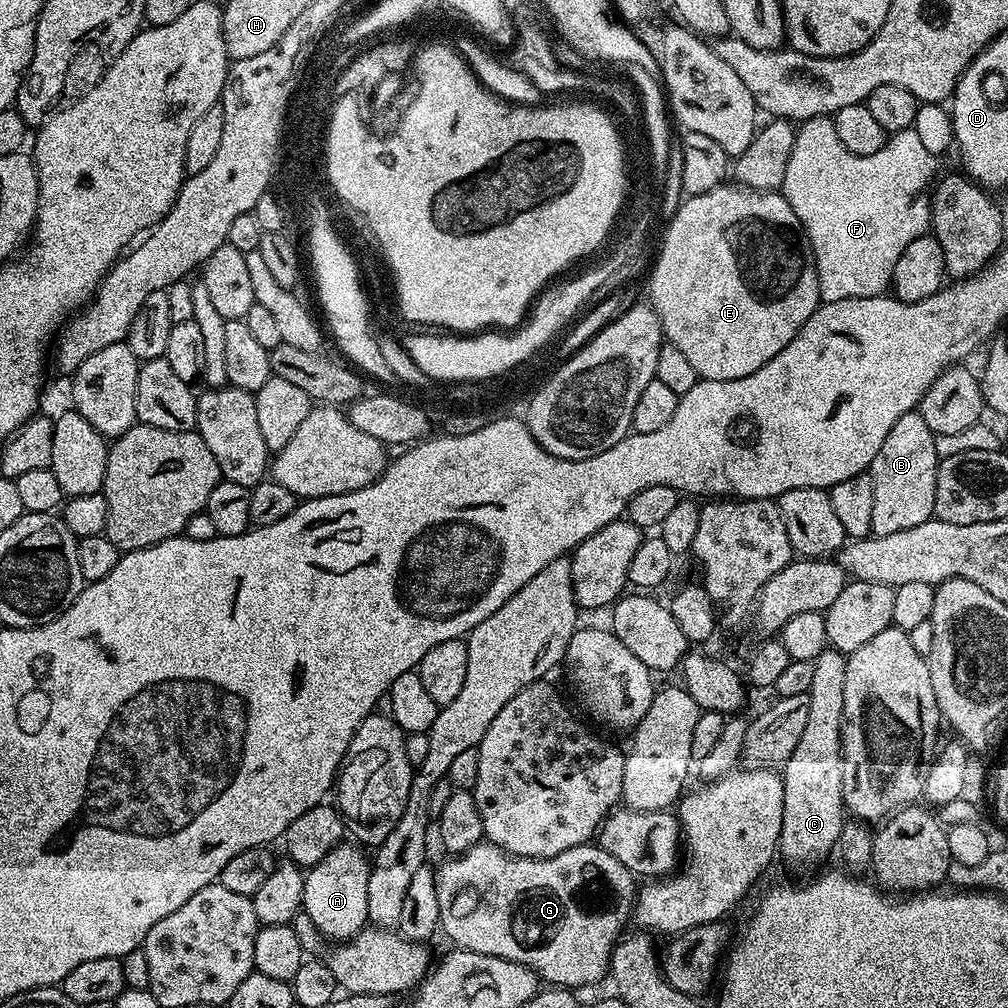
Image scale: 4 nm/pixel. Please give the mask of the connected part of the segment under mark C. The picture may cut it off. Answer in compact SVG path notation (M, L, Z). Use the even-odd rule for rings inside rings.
M826 648L813 661L813 681L808 697L809 713L805 729L790 758L782 766L783 806L779 855L790 864L816 864L838 845L846 821L843 756L841 754L841 718L845 710L847 657L845 653Z

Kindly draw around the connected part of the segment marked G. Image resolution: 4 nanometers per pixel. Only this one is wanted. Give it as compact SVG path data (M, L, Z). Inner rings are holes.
M481 842L463 855L456 854L445 862L441 868L435 869L436 885L438 886L438 906L440 907L440 926L443 935L448 935L453 940L457 949L473 952L474 954L490 954L494 958L513 960L526 966L540 977L548 986L559 986L569 990L577 990L583 984L596 984L600 979L607 977L612 962L612 949L616 947L625 931L624 923L629 923L634 912L638 880L631 870L627 869L617 858L607 853L599 843L589 842L579 844L570 850L562 850L562 854L554 854L549 860L535 860L529 856L513 856L503 852L496 844Z

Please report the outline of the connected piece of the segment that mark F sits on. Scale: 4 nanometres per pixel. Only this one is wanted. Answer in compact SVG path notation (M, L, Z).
M815 116L803 121L796 128L794 150L790 150L790 162L786 162L786 178L782 194L786 198L786 202L790 202L790 206L794 206L794 214L798 214L798 222L802 222L804 227L808 245L814 254L814 262L818 270L818 290L823 303L842 302L846 298L874 298L875 296L883 296L889 291L892 283L892 271L902 250L906 250L906 246L910 246L910 242L914 242L914 238L925 235L929 231L932 219L930 189L938 176L936 164L938 164L937 157L932 156L930 150L926 150L926 146L922 146L922 138L918 138L915 127L889 135L882 150L878 150L878 154L870 154L869 156L850 154L850 150L846 150L846 146L842 146L842 142L838 142L838 134L832 128L832 116Z

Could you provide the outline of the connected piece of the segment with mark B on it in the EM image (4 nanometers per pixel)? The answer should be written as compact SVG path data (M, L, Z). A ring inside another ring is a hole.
M916 410L902 414L886 434L886 442L882 442L882 450L878 450L870 469L874 490L871 535L898 534L898 530L910 530L910 526L922 526L922 522L933 519L936 437Z

